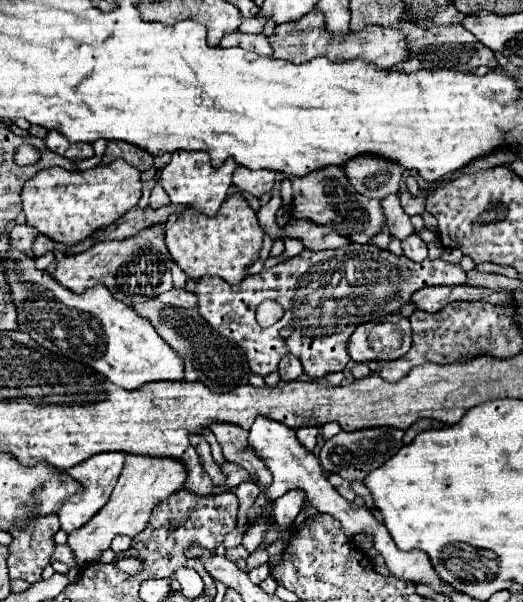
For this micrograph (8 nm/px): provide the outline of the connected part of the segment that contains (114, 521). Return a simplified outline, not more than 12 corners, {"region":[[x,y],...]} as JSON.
{"region":[[126,455],[110,501],[68,535],[76,565],[116,535],[144,531],[154,505],[180,491],[172,459]]}

